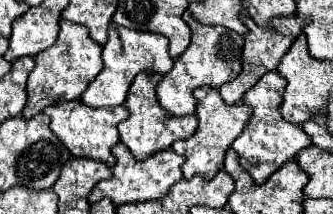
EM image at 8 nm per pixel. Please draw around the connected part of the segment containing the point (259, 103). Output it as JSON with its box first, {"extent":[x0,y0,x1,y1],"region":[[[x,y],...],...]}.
{"extent":[232,71,312,183],"region":[[[270,71],[262,75],[258,85],[246,91],[246,97],[242,97],[242,101],[252,107],[252,117],[248,119],[242,135],[232,143],[232,149],[240,155],[240,165],[252,175],[256,183],[264,183],[282,163],[294,159],[304,147],[312,145],[310,137],[302,131],[300,125],[290,125],[288,121],[282,121],[280,103],[284,87],[286,79],[278,71]]]}

